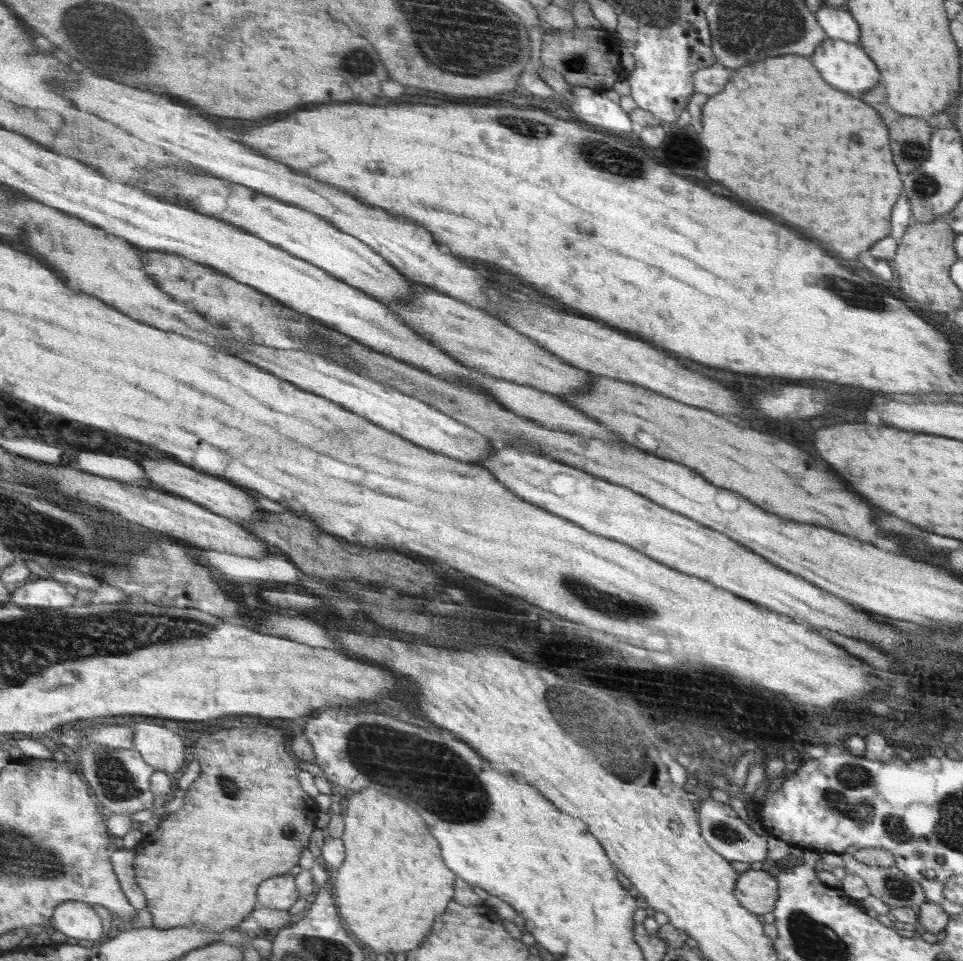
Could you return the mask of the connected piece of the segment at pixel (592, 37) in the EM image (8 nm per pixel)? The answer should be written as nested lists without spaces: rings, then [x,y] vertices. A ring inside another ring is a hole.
[[[548,28],[542,40],[541,63],[547,69],[558,71],[561,76],[572,86],[588,87],[605,91],[612,89],[622,76],[614,76],[618,70],[618,50],[616,38],[611,34],[611,29],[575,29],[560,30]],[[614,52],[614,54],[612,54]]]

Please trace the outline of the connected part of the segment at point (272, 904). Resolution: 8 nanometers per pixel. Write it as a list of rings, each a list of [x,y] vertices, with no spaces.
[[[292,874],[274,877],[258,888],[258,904],[262,908],[288,911],[298,900],[298,891]]]

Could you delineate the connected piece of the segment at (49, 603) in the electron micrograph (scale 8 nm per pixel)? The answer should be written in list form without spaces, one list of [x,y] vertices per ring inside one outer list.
[[[34,578],[13,588],[12,601],[18,606],[64,608],[75,606],[76,596],[59,580]]]

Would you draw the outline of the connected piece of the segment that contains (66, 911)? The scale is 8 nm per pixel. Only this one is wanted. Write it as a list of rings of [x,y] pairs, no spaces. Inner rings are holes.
[[[69,901],[58,906],[53,925],[67,937],[102,942],[108,937],[108,924],[90,904]]]

